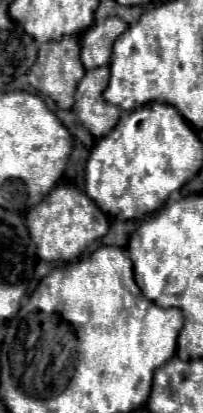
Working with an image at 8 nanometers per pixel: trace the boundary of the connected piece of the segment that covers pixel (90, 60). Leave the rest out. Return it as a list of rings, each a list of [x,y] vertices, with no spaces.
[[[107,17],[101,23],[91,25],[81,37],[81,61],[85,69],[109,65],[113,41],[127,29],[121,17]]]

